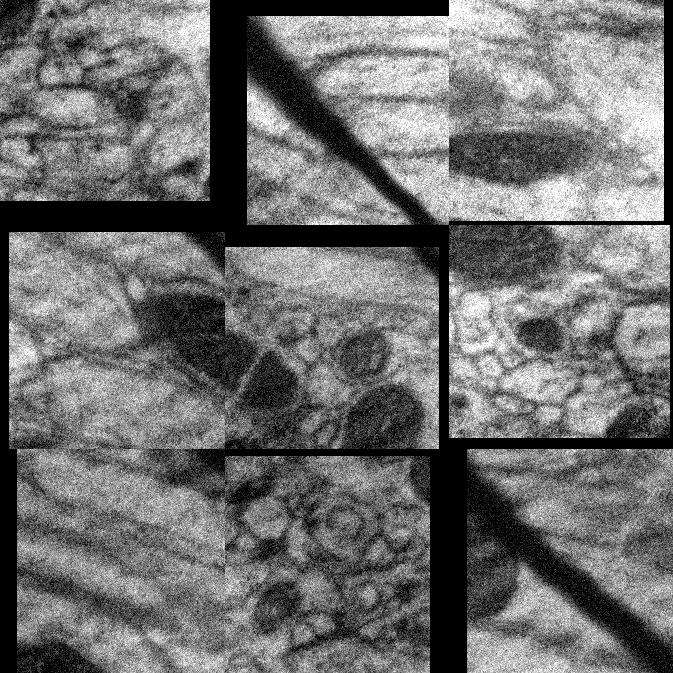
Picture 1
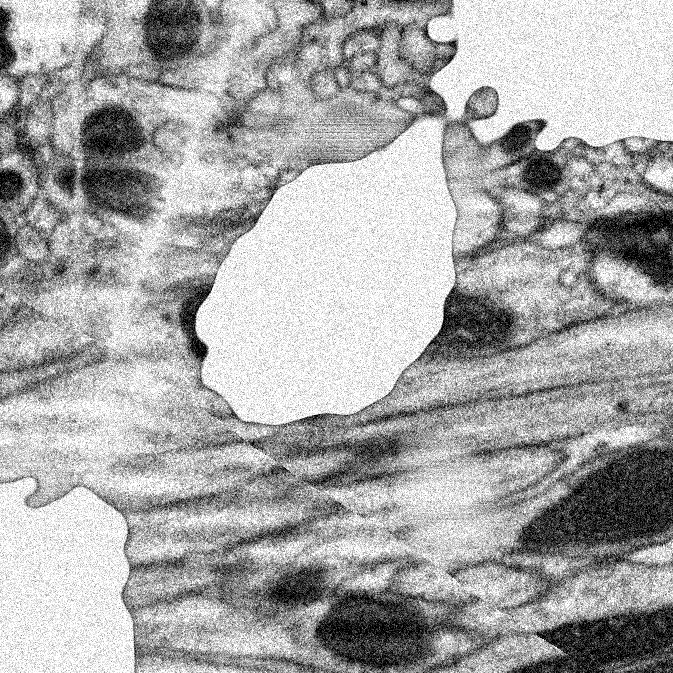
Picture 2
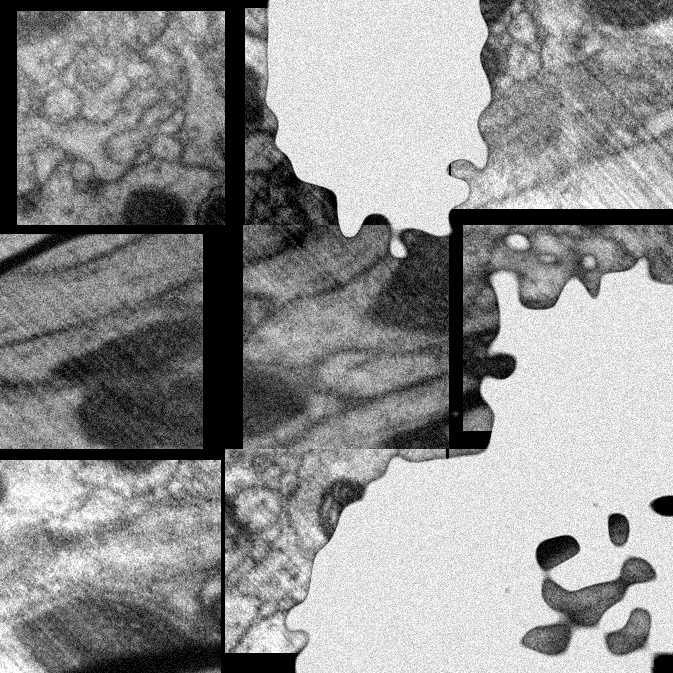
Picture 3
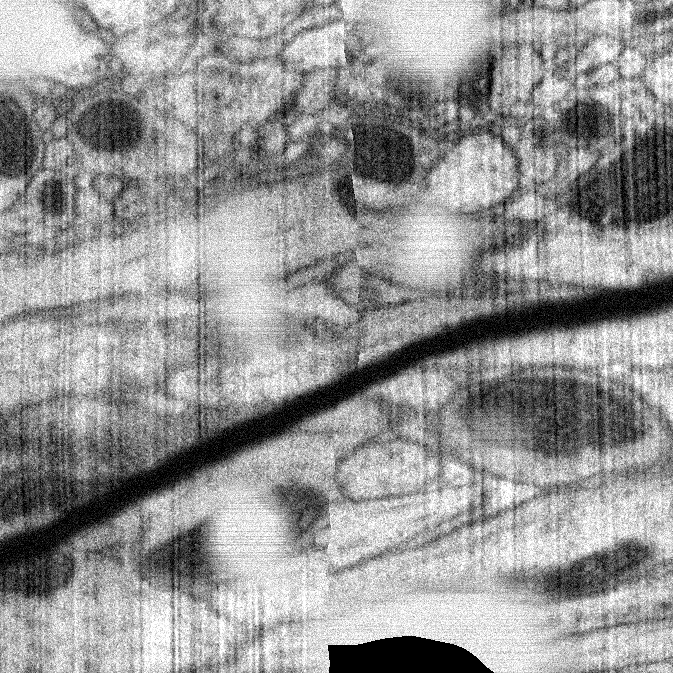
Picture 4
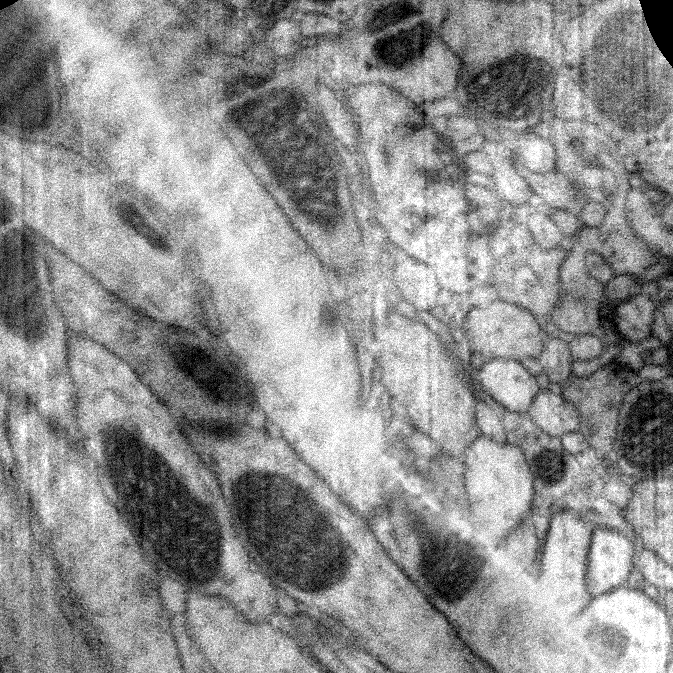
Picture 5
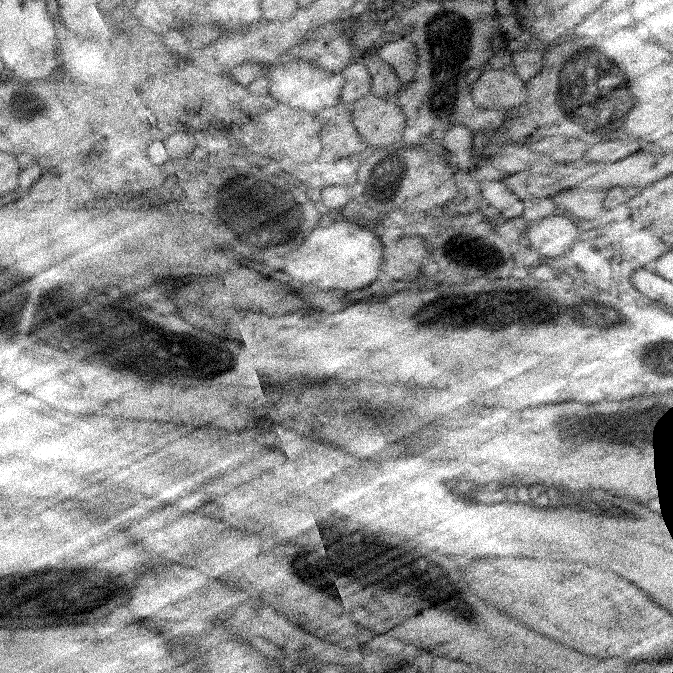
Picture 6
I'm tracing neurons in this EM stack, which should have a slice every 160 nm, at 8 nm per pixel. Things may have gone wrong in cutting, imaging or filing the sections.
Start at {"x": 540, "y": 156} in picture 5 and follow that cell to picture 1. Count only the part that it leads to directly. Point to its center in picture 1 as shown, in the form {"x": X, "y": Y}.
{"x": 18, "y": 149}

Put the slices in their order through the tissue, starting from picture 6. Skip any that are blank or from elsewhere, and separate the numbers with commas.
6, 4, 1, 2, 3, 5

